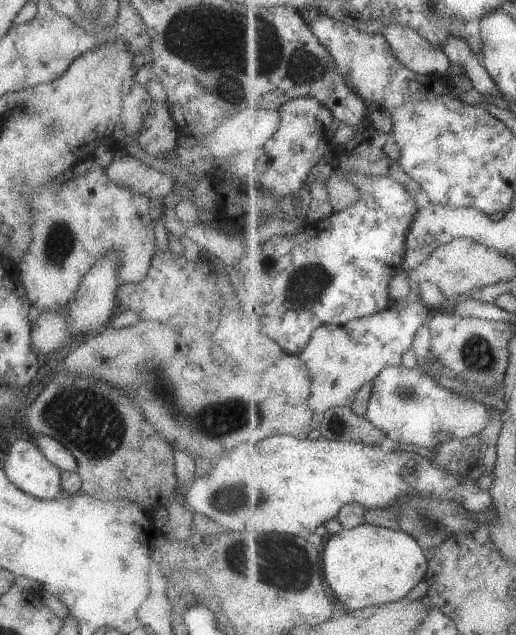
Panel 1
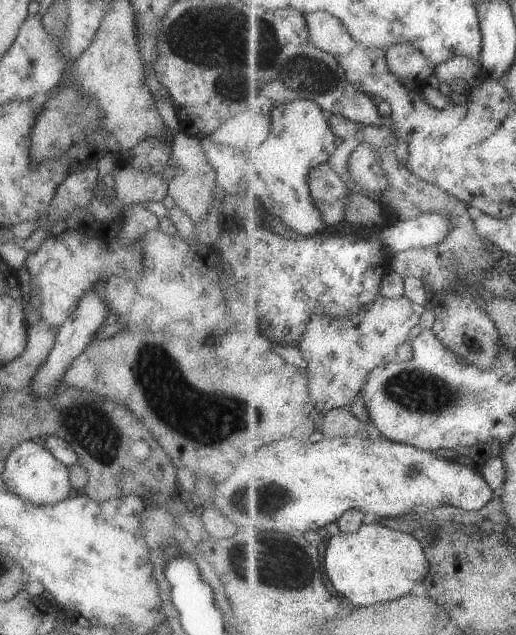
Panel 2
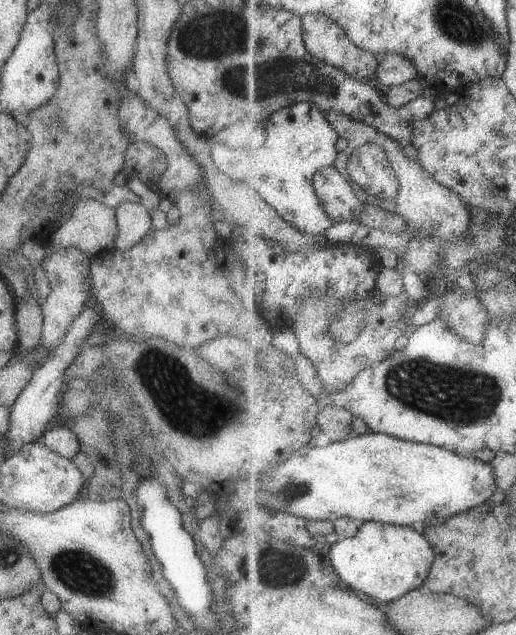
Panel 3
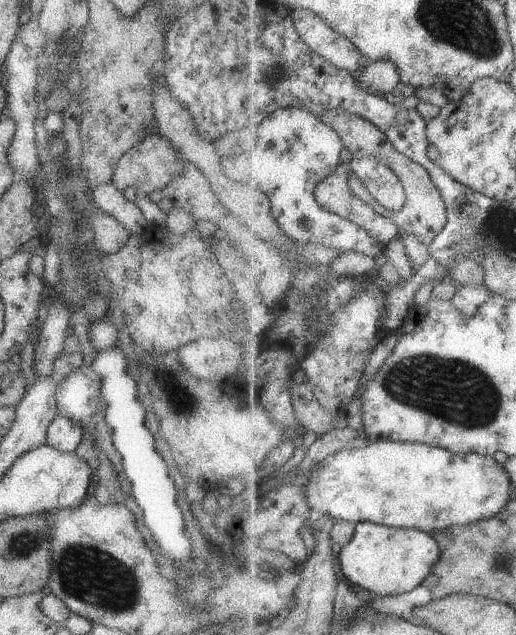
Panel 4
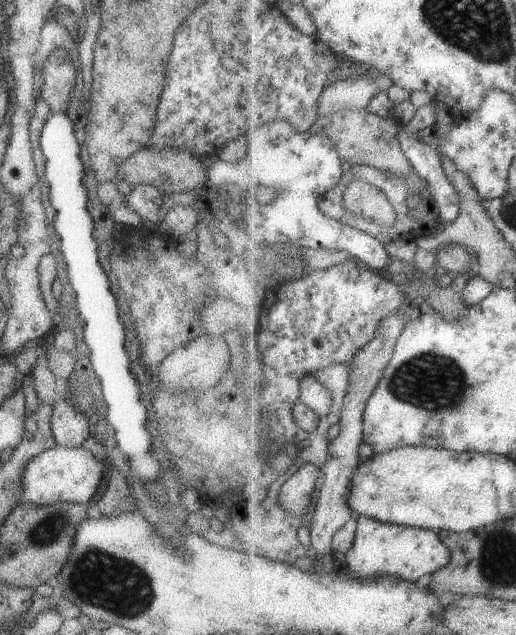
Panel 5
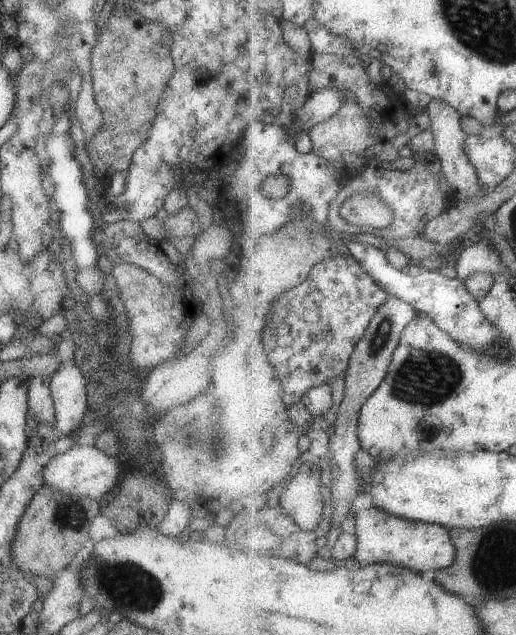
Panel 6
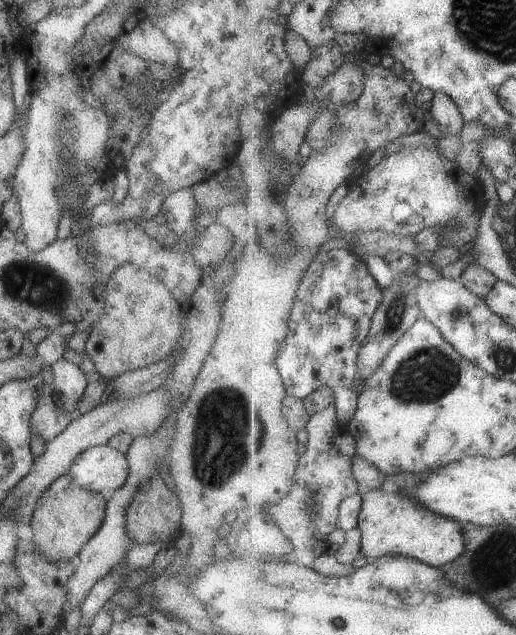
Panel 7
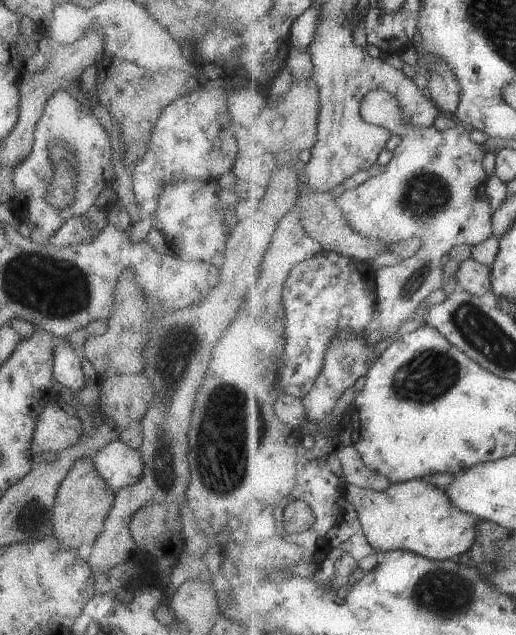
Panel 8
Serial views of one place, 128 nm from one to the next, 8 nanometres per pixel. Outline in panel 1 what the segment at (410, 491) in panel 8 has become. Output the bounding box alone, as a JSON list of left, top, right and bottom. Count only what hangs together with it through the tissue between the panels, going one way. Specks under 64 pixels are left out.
[323,523,429,610]

